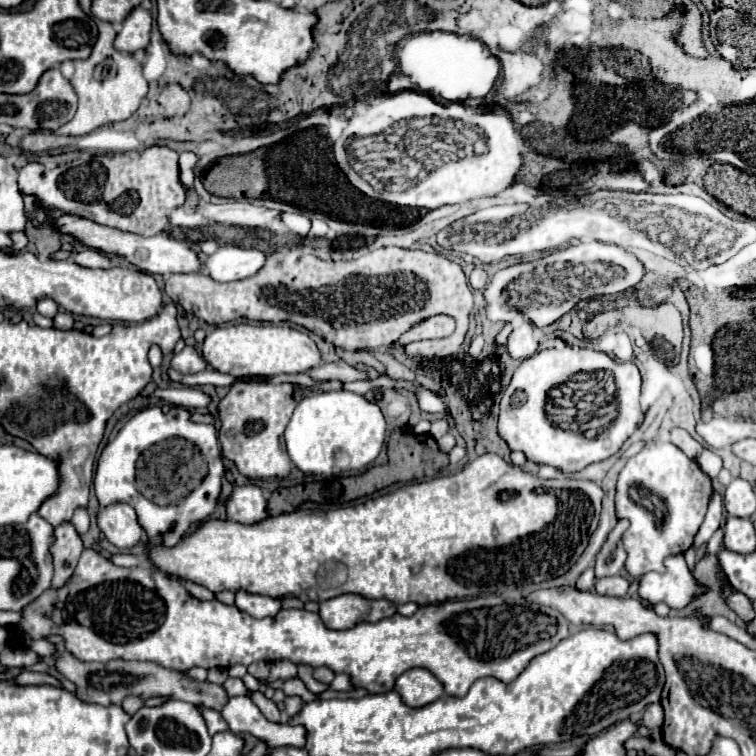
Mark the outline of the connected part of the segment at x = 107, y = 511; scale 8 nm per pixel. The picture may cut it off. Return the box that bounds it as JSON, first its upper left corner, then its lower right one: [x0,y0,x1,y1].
[98,503,142,549]

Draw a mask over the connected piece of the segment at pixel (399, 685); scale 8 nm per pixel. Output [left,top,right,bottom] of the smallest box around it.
[394,667,444,707]

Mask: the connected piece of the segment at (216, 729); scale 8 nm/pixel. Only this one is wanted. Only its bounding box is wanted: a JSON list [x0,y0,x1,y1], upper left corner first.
[202,709,228,735]

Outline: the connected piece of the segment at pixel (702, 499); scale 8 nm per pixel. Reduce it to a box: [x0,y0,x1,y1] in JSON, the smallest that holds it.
[616,441,710,579]

